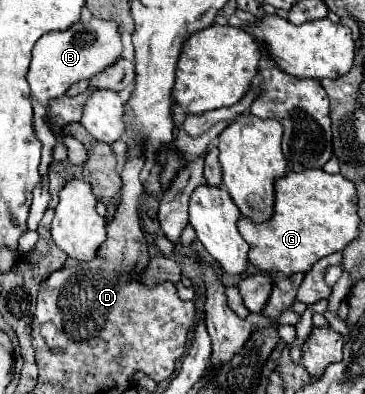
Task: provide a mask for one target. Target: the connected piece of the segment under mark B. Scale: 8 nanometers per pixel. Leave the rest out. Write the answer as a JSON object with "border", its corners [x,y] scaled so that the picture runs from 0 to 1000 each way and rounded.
{"border":[[[252,46],[247,56],[230,61],[208,56],[175,81],[132,81],[104,102],[88,132],[82,178],[71,188],[71,203],[88,228],[82,239],[132,279],[137,259],[175,244],[203,208],[241,203],[247,193],[268,188],[279,173],[301,168],[329,142],[334,142],[334,107],[323,66],[312,56]]]}

